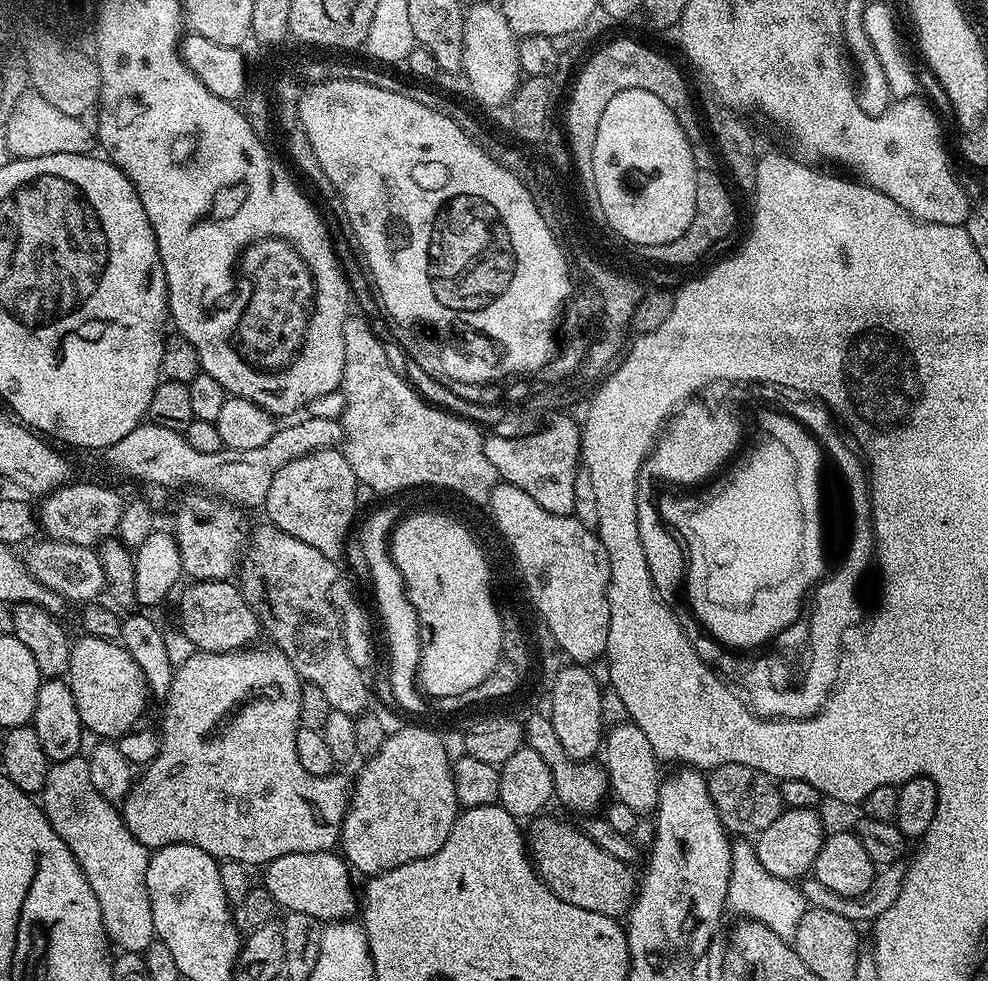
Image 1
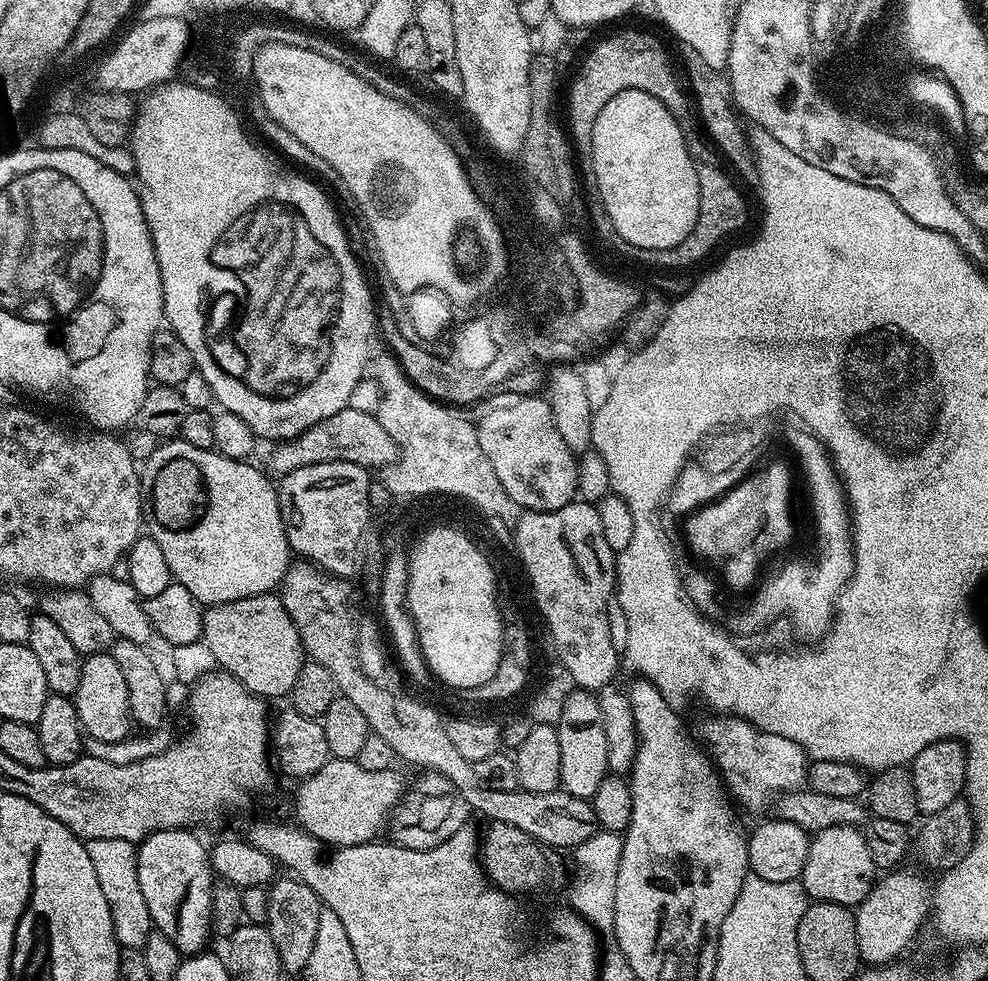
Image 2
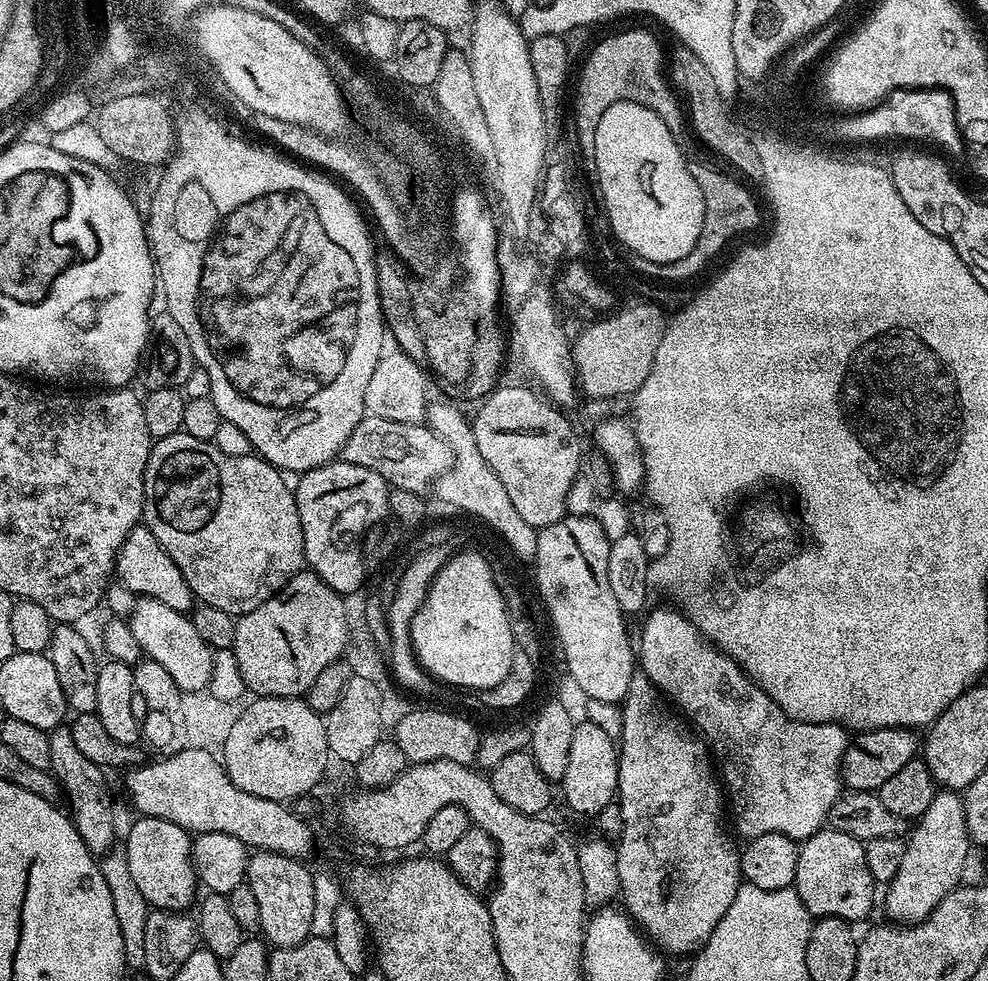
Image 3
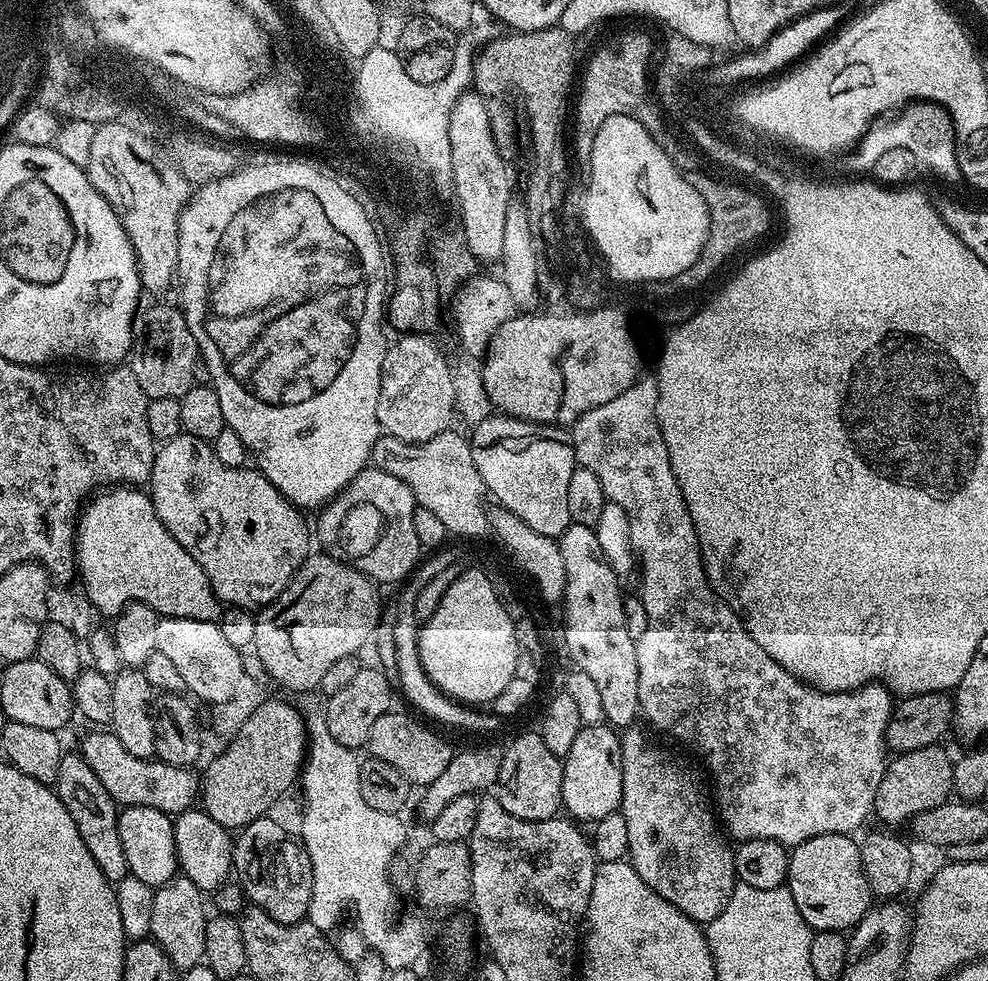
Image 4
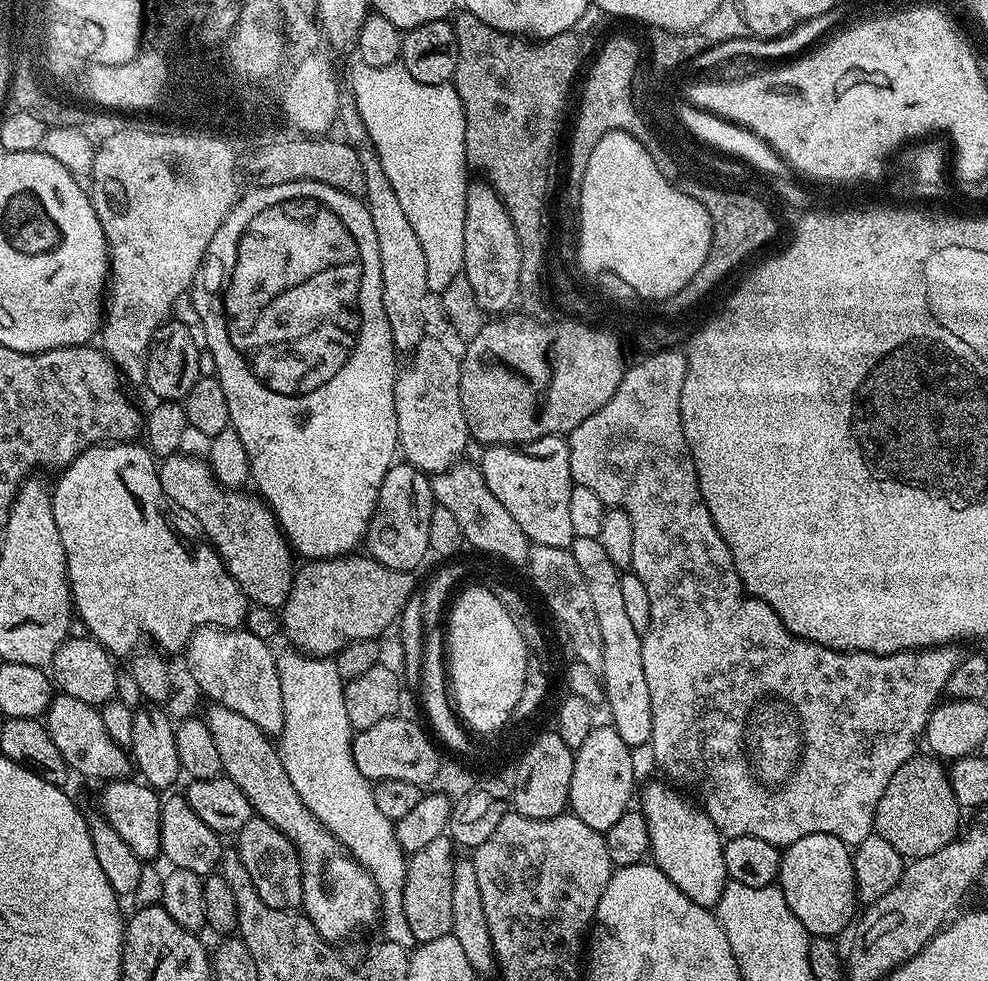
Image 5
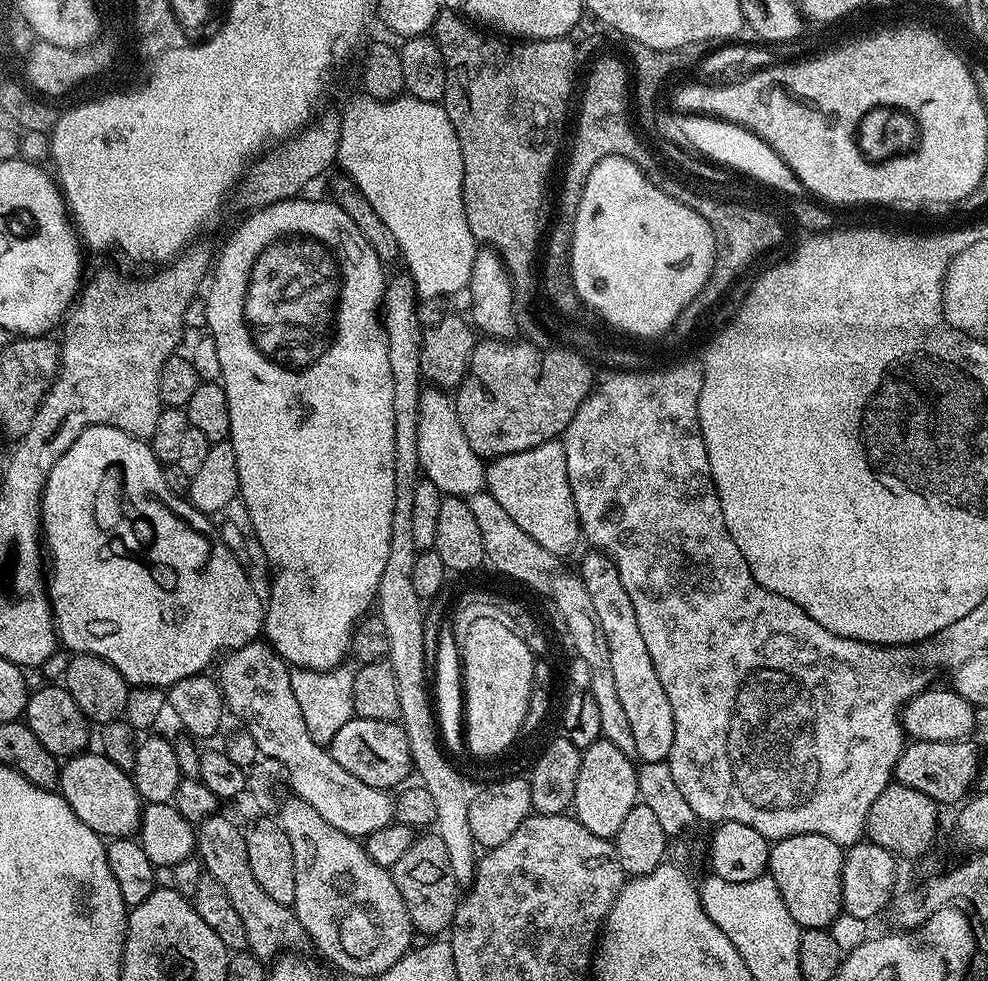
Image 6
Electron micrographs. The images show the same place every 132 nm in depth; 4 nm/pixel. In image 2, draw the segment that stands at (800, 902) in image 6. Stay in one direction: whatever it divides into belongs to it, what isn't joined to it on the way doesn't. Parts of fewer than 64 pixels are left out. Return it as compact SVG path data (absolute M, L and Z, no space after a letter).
M830 826L830 830L817 832L809 839L806 866L799 881L813 901L858 905L870 894L877 879L876 863L870 858L870 846L866 846L866 838L859 827Z

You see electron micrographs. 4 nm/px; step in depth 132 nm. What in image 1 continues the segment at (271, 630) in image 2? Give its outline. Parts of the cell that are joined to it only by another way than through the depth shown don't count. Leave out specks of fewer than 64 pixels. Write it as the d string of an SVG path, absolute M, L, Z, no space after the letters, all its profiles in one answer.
M231 579L227 580L198 580L189 583L189 588L180 596L180 623L178 628L186 638L193 643L196 650L202 652L232 652L255 645L262 636L262 627L254 610L246 602L239 587Z

